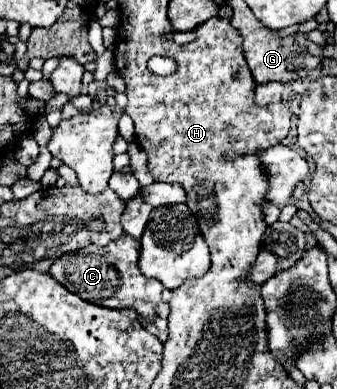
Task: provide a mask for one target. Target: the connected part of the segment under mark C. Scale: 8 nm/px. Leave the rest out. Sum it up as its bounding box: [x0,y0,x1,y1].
[49,233,163,323]

